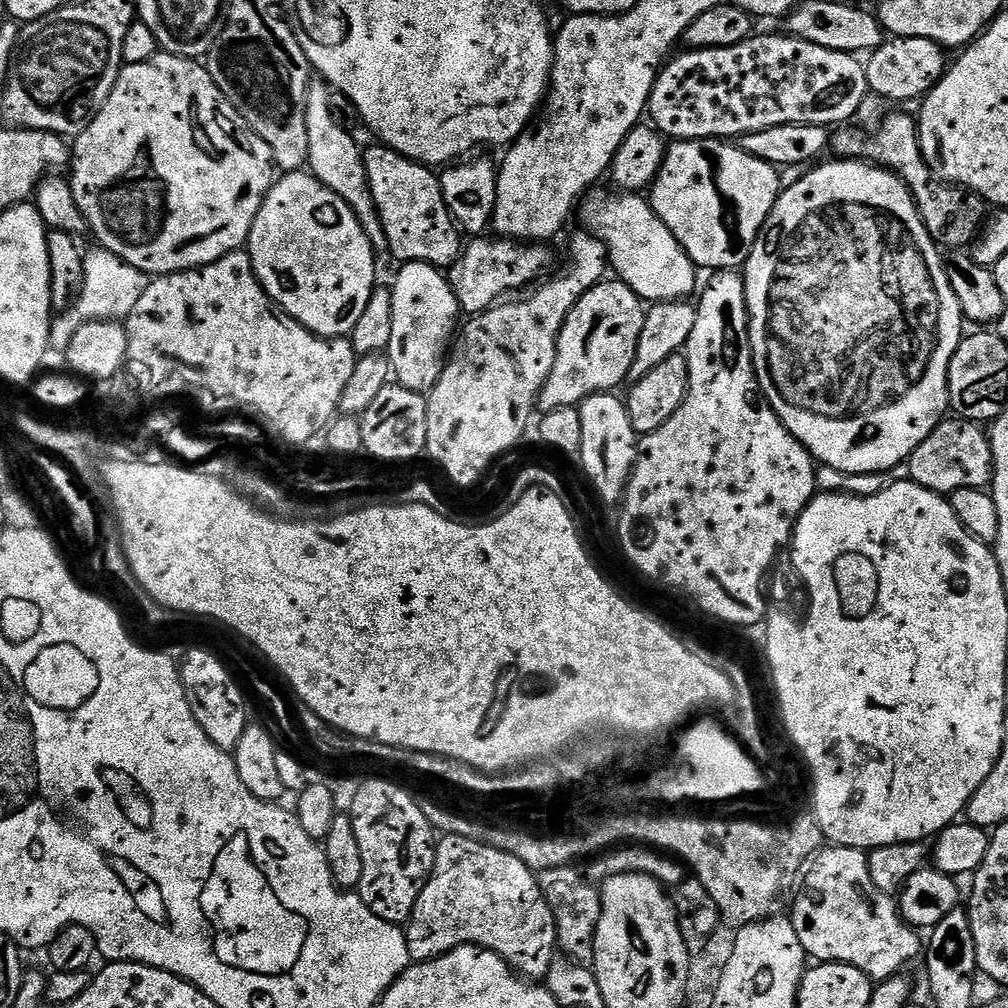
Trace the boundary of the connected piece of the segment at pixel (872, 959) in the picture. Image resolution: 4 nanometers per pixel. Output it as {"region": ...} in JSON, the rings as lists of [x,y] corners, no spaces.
{"region":[[[824,846],[819,852],[811,857],[803,873],[800,893],[790,911],[805,953],[816,962],[854,966],[873,982],[901,975],[911,960],[921,959],[922,936],[900,917],[897,901],[874,886],[868,852],[839,846]]]}

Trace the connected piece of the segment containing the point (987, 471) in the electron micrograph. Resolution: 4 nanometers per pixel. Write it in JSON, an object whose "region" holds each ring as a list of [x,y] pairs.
{"region":[[[945,418],[940,425],[908,455],[908,476],[926,490],[951,494],[963,488],[987,489],[992,482],[992,442],[979,423]]]}

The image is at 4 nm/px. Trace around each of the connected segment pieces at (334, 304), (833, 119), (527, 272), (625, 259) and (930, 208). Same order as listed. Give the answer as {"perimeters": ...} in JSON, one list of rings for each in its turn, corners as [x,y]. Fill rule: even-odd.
{"perimeters":[[[[304,170],[281,175],[273,183],[272,188],[268,191],[268,196],[262,202],[262,206],[254,218],[254,226],[248,235],[246,251],[248,257],[252,259],[252,268],[256,272],[258,282],[264,287],[265,294],[276,303],[277,308],[281,308],[285,314],[294,318],[303,328],[310,330],[316,336],[344,338],[352,333],[354,326],[358,324],[358,318],[362,318],[362,310],[366,310],[366,306],[370,302],[372,289],[378,284],[378,280],[376,280],[378,256],[373,252],[372,244],[366,238],[358,218],[354,218],[354,210],[350,210],[350,206],[346,206],[346,202],[342,202],[342,198],[338,198],[338,194],[334,194],[325,184],[318,182],[315,176]]],[[[779,34],[780,36],[759,36],[753,35],[751,38],[738,42],[737,44],[728,44],[724,48],[694,48],[684,50],[681,56],[673,55],[661,67],[656,75],[656,81],[652,87],[652,93],[648,99],[646,109],[647,115],[652,115],[651,123],[657,132],[665,138],[677,140],[723,140],[729,138],[739,138],[746,134],[754,134],[758,130],[770,130],[770,126],[786,126],[787,124],[822,124],[825,126],[840,126],[848,120],[860,108],[860,103],[864,100],[864,95],[869,95],[870,89],[868,79],[864,73],[865,65],[860,64],[855,55],[850,52],[839,52],[838,50],[826,50],[826,46],[814,46],[814,42],[799,40],[796,36]]],[[[507,238],[488,239],[469,239],[459,258],[446,272],[449,285],[457,296],[457,302],[460,303],[460,312],[464,314],[468,312],[469,317],[488,311],[497,302],[503,301],[507,297],[504,296],[507,292],[516,292],[527,284],[535,285],[537,281],[553,271],[552,256],[544,249],[547,247],[539,243]]],[[[592,190],[578,208],[583,231],[599,238],[608,251],[611,271],[644,302],[683,300],[697,291],[698,269],[686,250],[658,218],[651,203],[640,194],[617,194]],[[620,195],[620,196],[615,196]],[[696,288],[696,289],[695,289]]],[[[892,112],[872,133],[860,128],[840,126],[831,133],[830,148],[837,157],[846,160],[866,160],[880,168],[886,168],[900,178],[912,192],[918,214],[932,235],[932,241],[944,250],[964,250],[979,234],[986,215],[986,201],[977,192],[961,188],[959,184],[947,184],[926,166],[916,135],[917,121],[904,112]]]]}

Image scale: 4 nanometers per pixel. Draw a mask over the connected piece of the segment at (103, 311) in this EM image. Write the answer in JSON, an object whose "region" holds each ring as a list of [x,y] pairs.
{"region":[[[103,250],[88,252],[84,257],[83,264],[83,288],[76,303],[67,313],[57,315],[51,326],[51,334],[48,338],[48,347],[51,353],[62,354],[69,348],[73,334],[91,320],[114,320],[121,321],[127,316],[134,306],[138,304],[142,294],[147,290],[150,278],[147,273],[122,262],[116,255]]]}

